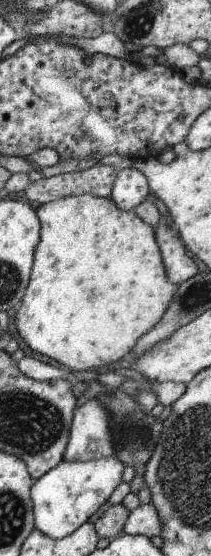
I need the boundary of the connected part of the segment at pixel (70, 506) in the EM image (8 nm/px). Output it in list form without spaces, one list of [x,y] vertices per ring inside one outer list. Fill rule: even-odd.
[[[112,457],[95,461],[60,461],[33,481],[30,487],[35,528],[53,539],[61,539],[73,533],[106,503],[114,488],[122,482],[124,467],[118,459]]]

